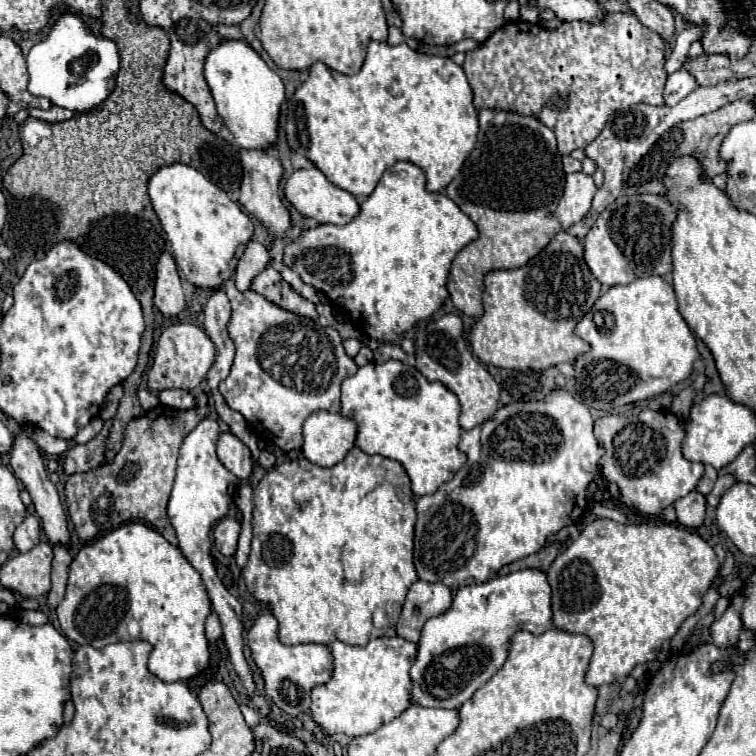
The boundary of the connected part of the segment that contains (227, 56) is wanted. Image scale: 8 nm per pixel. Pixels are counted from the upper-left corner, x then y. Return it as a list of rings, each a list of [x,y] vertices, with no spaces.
[[[232,39],[222,41],[208,53],[204,77],[214,95],[218,115],[234,135],[234,145],[238,149],[268,149],[276,145],[284,83],[248,43]]]

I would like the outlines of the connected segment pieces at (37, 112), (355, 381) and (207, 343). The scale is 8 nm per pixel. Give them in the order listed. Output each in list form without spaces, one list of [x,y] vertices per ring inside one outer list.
[[[28,107],[26,109],[30,117],[36,117],[36,119],[42,119],[46,123],[60,123],[60,121],[66,121],[70,119],[74,113],[68,111],[68,109],[62,109],[62,107],[52,107],[48,111],[42,111],[42,109],[34,109],[34,107]]]
[[[384,361],[384,363],[368,363],[358,369],[354,377],[348,377],[342,381],[342,411],[344,417],[350,417],[358,423],[358,435],[356,445],[364,453],[376,453],[388,459],[396,459],[404,465],[406,473],[412,481],[412,493],[432,495],[436,489],[450,481],[456,471],[466,463],[466,453],[458,449],[462,427],[458,423],[460,415],[460,403],[458,397],[444,387],[440,381],[430,383],[416,367],[404,365],[400,361]]]
[[[178,323],[170,325],[162,331],[154,363],[148,371],[148,387],[158,393],[158,389],[184,389],[192,391],[200,381],[206,377],[208,369],[212,367],[212,361],[216,361],[216,345],[214,341],[204,333],[204,329],[190,325],[190,323]]]

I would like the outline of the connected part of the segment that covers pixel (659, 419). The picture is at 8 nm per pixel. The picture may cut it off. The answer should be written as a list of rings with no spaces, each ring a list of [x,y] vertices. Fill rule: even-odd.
[[[646,409],[630,417],[606,415],[596,419],[594,433],[606,449],[600,459],[600,471],[608,481],[620,487],[624,505],[636,507],[644,515],[660,515],[664,507],[696,489],[704,475],[704,465],[684,459],[684,429],[684,421],[672,411]]]

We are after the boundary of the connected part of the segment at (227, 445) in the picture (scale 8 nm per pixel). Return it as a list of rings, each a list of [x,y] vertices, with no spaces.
[[[222,433],[218,439],[218,459],[222,465],[234,473],[240,481],[248,481],[252,475],[252,453],[250,449],[232,433]]]

